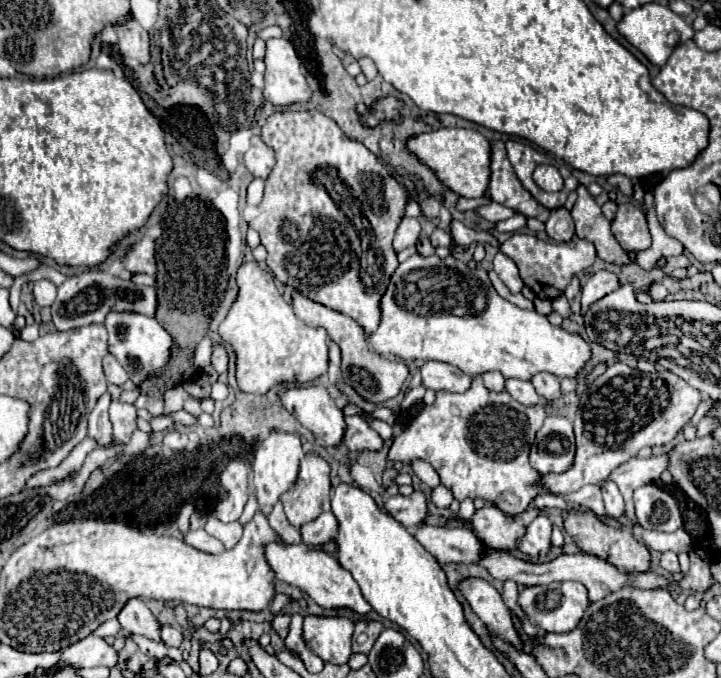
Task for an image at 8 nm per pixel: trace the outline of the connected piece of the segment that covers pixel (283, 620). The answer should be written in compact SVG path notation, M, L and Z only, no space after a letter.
M276 614L274 618L272 618L272 622L270 622L270 626L272 626L272 630L284 640L286 636L288 636L288 628L290 628L290 614Z

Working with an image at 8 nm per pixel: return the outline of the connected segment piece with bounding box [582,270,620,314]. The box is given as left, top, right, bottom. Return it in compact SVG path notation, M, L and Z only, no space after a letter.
M598 270L598 272L594 272L594 274L588 278L588 282L582 286L582 314L586 312L586 308L588 308L592 302L596 302L596 300L600 300L602 296L610 294L610 292L616 290L618 286L620 286L620 284L618 284L616 274L608 272L608 270Z

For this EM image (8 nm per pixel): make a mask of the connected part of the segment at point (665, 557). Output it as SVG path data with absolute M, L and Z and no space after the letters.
M664 552L662 554L662 560L660 560L660 566L672 574L680 574L680 564L678 564L678 558L674 552Z

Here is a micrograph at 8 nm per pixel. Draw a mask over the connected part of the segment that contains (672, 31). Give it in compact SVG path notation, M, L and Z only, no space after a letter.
M658 2L642 4L640 8L634 8L622 16L622 20L616 24L620 36L624 36L634 48L638 48L654 66L664 66L670 58L672 50L684 42L694 38L692 26L678 14L674 14L668 6L662 6Z

